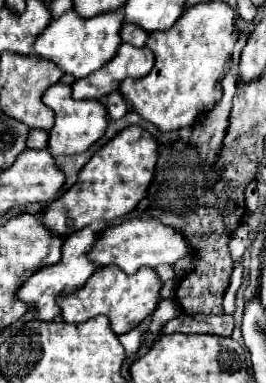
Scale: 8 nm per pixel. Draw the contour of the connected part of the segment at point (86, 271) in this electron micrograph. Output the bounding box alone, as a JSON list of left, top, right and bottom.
[18,227,98,321]

